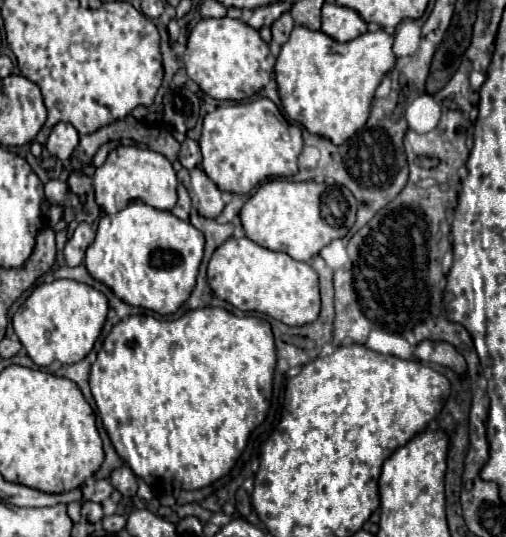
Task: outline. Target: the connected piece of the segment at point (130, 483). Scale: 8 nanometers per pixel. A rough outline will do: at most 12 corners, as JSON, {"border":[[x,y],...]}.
{"border":[[126,463],[110,473],[110,481],[130,499],[138,487]]}

